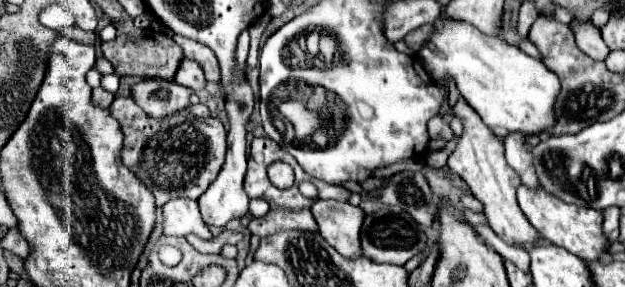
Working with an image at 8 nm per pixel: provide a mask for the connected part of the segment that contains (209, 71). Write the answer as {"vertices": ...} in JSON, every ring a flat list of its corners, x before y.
{"vertices":[[176,35,174,41,180,43,180,47,184,49,184,55,186,55,188,59,196,61,196,63,202,67,208,83,220,83,220,67,218,67,216,55,214,55,208,47,200,45,200,43,196,43,196,41,188,41,188,39,180,37,180,35]]}

